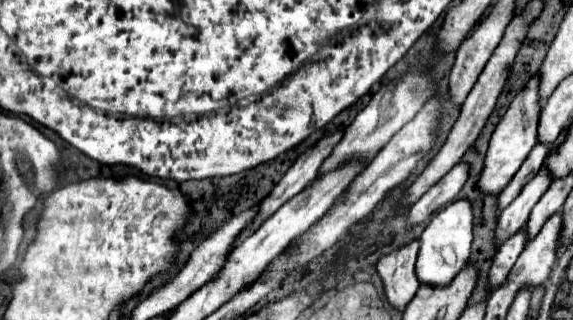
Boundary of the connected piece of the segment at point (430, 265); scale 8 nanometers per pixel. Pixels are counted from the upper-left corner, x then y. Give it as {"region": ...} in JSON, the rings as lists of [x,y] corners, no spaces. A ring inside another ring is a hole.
{"region":[[[457,200],[437,210],[423,230],[419,244],[419,256],[415,262],[415,274],[423,286],[449,286],[453,278],[465,268],[473,240],[473,208],[467,200]]]}

